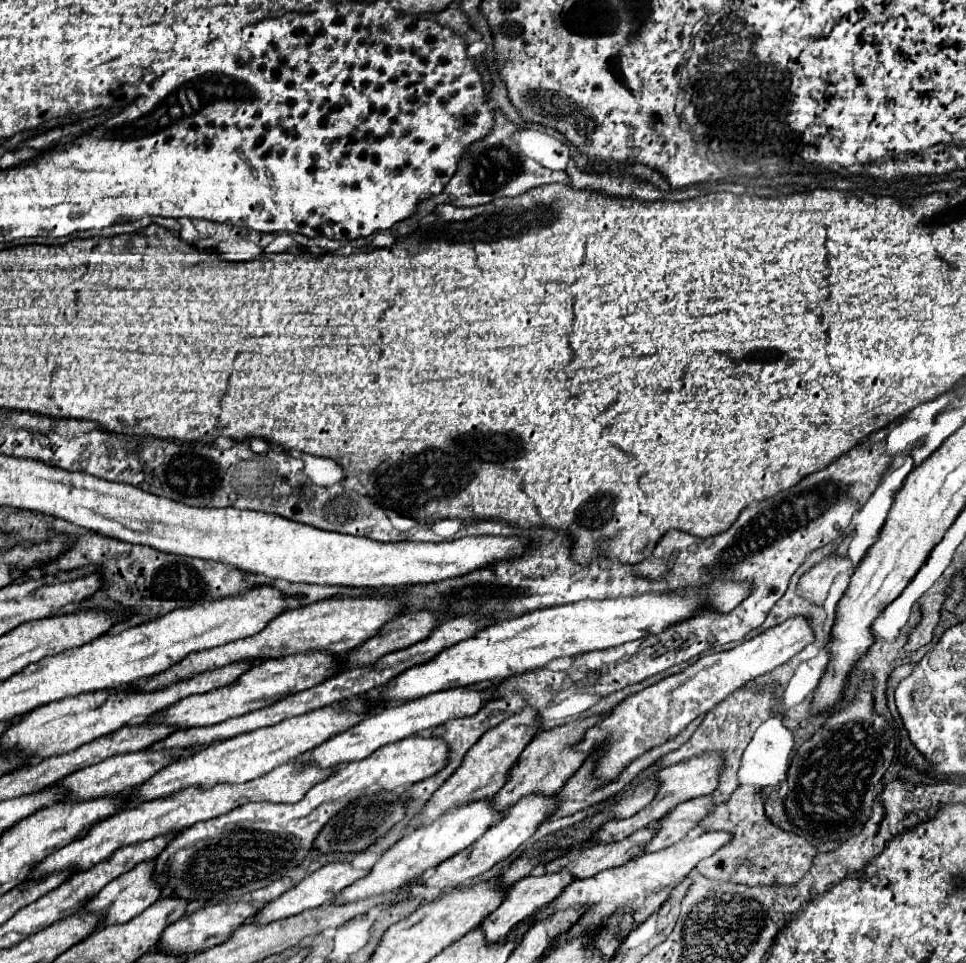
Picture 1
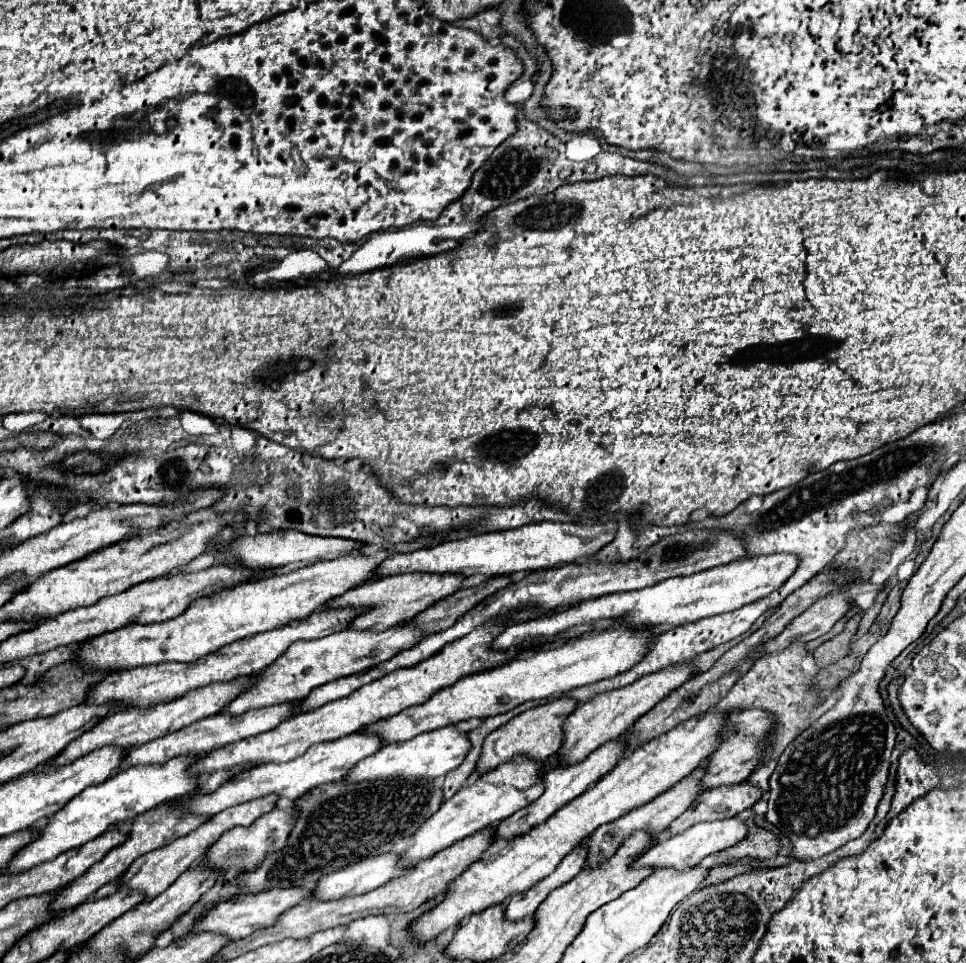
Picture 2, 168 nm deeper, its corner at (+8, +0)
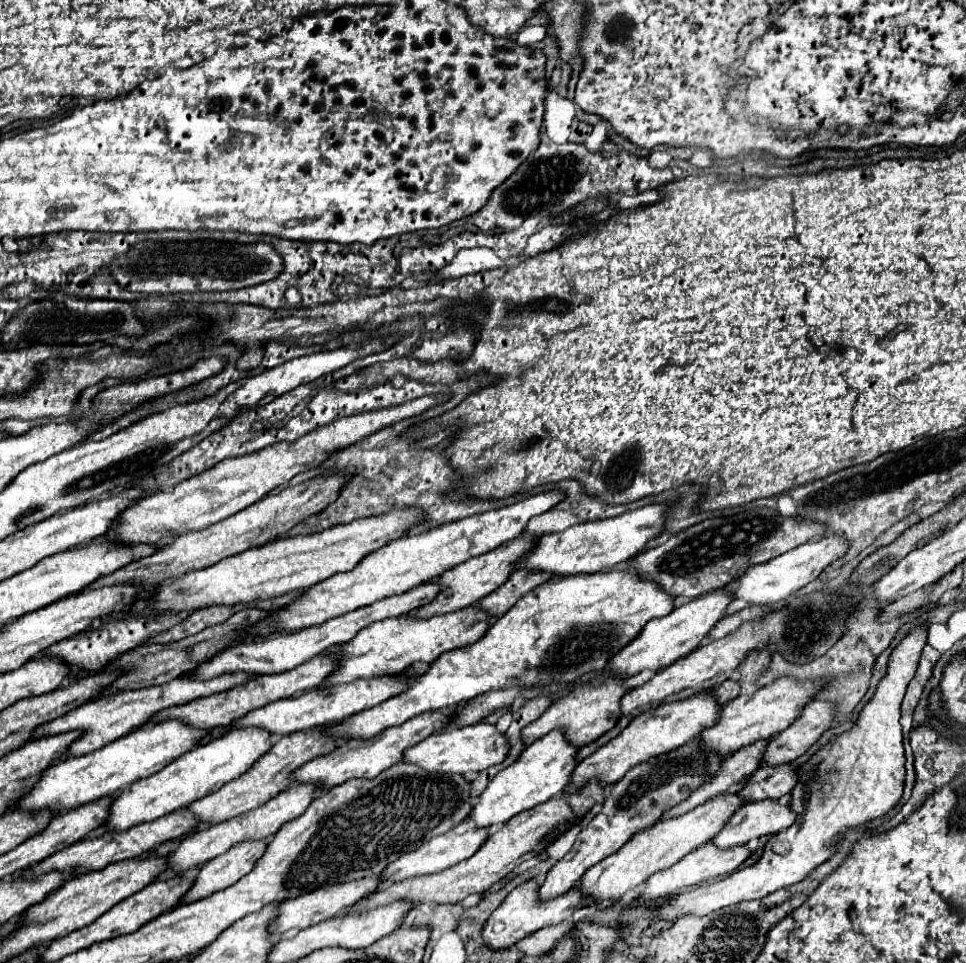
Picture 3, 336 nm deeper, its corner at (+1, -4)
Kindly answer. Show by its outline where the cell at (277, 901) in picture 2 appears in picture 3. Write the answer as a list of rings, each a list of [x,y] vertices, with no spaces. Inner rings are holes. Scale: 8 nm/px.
[[[368,878],[368,880],[348,882],[348,884],[324,886],[324,888],[318,888],[314,892],[306,892],[298,898],[282,900],[282,902],[278,902],[278,916],[272,918],[272,922],[268,924],[268,932],[286,932],[290,928],[308,928],[308,926],[314,926],[314,924],[324,922],[328,918],[334,918],[334,916],[342,914],[348,906],[356,904],[356,900],[360,900],[360,898],[368,896],[370,892],[374,892],[378,886],[380,886],[380,880]]]

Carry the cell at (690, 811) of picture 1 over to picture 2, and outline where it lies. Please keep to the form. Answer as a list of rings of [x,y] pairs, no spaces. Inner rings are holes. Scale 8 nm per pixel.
[[[745,782],[745,784],[729,784],[725,788],[711,788],[709,792],[701,794],[673,824],[669,826],[669,834],[675,836],[697,822],[711,822],[721,818],[733,818],[743,810],[751,808],[763,790]]]

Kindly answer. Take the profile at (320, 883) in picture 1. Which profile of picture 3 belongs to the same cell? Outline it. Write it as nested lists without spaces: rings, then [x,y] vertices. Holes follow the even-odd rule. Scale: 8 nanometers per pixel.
[[[470,830],[470,832],[464,832],[464,834],[446,832],[442,836],[436,836],[436,838],[428,840],[426,844],[422,844],[420,848],[416,848],[414,852],[408,852],[408,854],[400,856],[398,860],[394,860],[392,864],[388,864],[388,868],[384,868],[380,872],[380,880],[384,884],[394,884],[394,882],[402,882],[402,880],[408,880],[408,878],[442,872],[444,868],[450,868],[452,864],[456,864],[456,862],[472,856],[472,852],[476,852],[476,848],[480,848],[480,840],[484,840],[486,834],[490,834],[490,830],[484,830],[484,832]]]

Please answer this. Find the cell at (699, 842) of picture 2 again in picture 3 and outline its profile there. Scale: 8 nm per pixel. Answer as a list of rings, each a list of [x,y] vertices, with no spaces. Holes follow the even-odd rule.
[[[774,800],[748,802],[732,814],[726,826],[712,838],[712,844],[718,848],[740,846],[754,838],[776,834],[788,828],[794,818],[796,816],[788,812],[788,806],[780,806]]]

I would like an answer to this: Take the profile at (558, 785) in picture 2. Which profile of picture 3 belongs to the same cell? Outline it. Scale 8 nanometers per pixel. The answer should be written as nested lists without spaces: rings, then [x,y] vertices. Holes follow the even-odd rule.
[[[700,694],[700,696],[690,696],[688,700],[680,700],[676,704],[664,704],[664,708],[658,708],[656,712],[648,712],[640,718],[634,718],[614,740],[598,748],[592,756],[584,758],[574,768],[570,784],[564,790],[564,794],[584,788],[592,778],[596,778],[600,786],[616,784],[634,766],[648,762],[660,754],[666,754],[670,750],[676,750],[682,744],[696,738],[696,732],[700,732],[704,724],[712,724],[712,720],[716,720],[716,712],[720,712],[720,708],[722,706],[718,706],[716,700],[712,700],[712,694]]]

